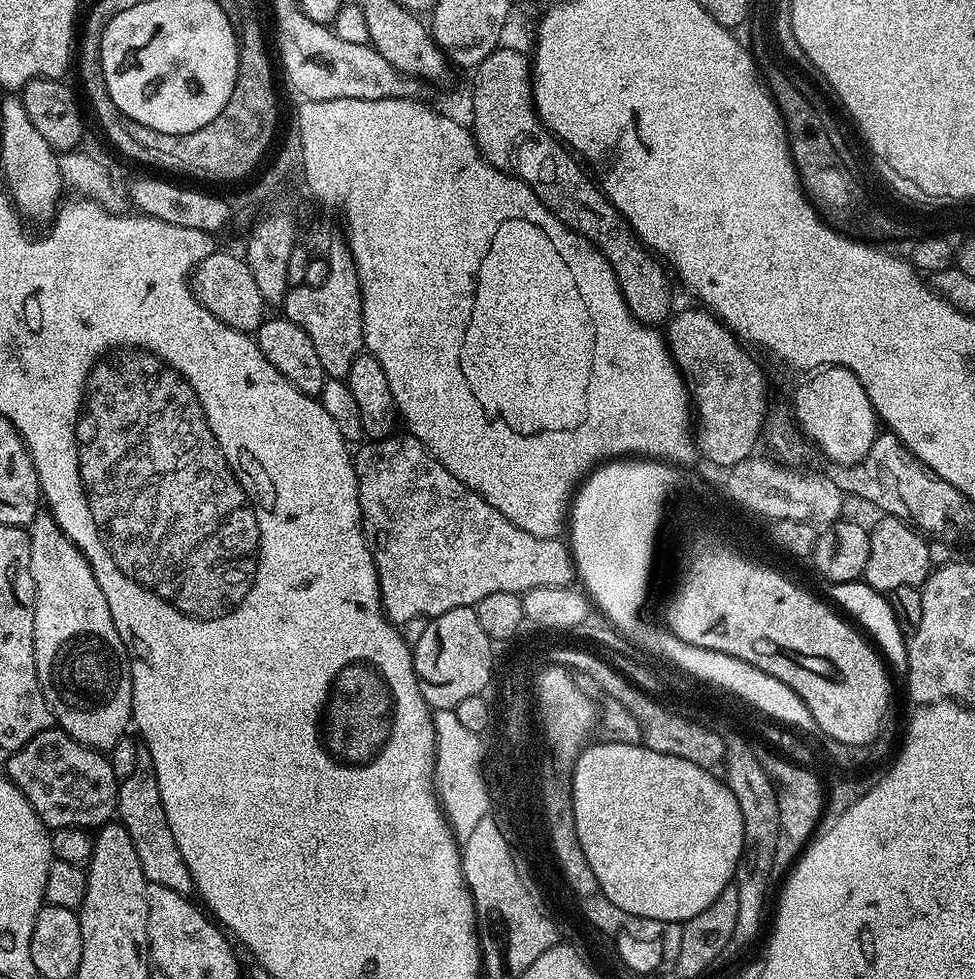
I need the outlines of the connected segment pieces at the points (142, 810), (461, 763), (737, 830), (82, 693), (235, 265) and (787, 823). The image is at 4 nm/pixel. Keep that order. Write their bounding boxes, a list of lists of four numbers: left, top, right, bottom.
[[116,744,194,895],[432,708,487,842],[570,742,744,922],[26,510,132,750],[191,250,266,334],[759,751,826,869]]

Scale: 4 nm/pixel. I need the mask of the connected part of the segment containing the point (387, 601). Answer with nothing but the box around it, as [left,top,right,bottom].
[354,434,573,626]

